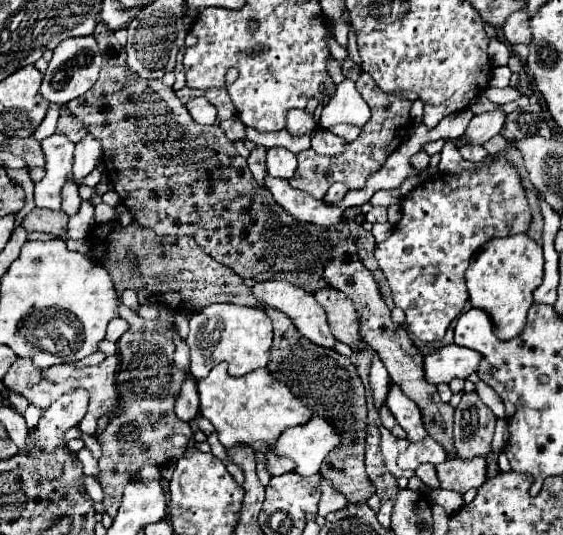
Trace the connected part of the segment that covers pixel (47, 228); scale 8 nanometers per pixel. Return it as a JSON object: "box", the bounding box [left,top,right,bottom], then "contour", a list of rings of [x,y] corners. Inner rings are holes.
{"box":[22,207,68,237],"contour":[[[38,207],[30,211],[22,221],[26,231],[44,231],[56,237],[62,237],[66,233],[66,223],[68,223],[68,215],[64,211],[38,209]]]}

